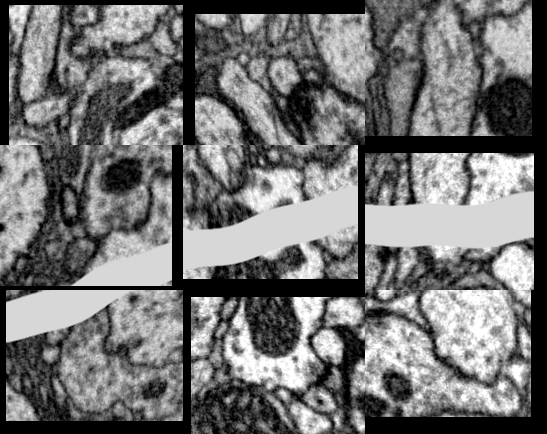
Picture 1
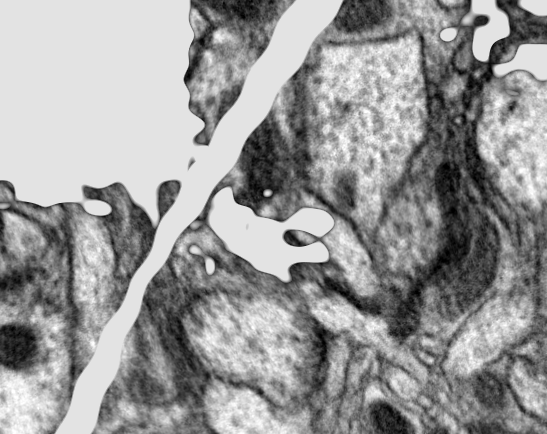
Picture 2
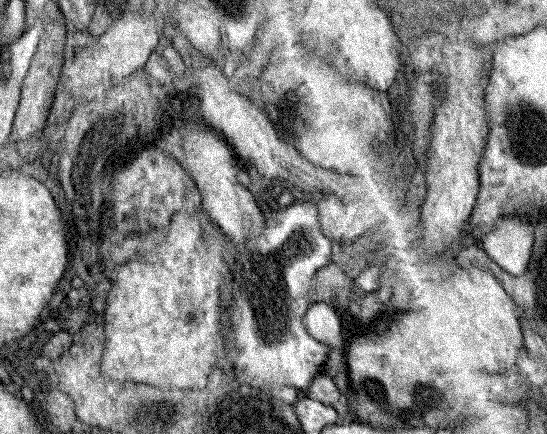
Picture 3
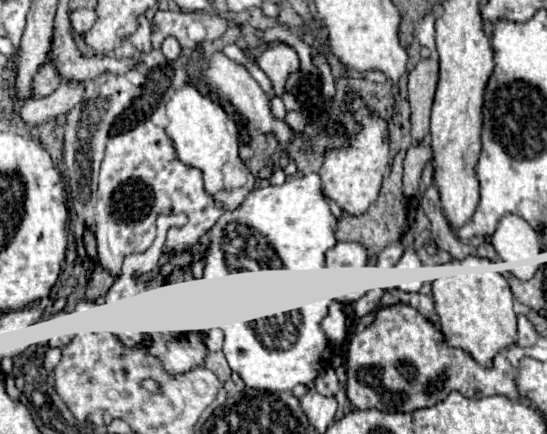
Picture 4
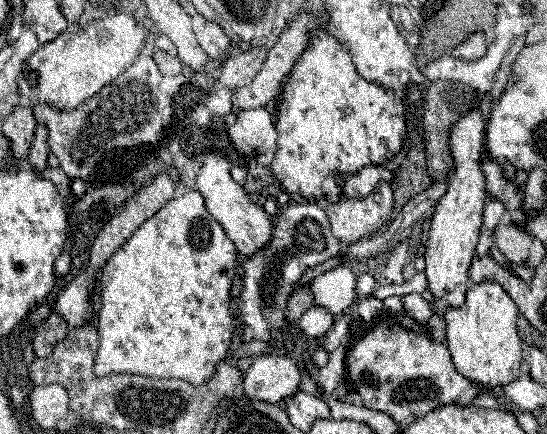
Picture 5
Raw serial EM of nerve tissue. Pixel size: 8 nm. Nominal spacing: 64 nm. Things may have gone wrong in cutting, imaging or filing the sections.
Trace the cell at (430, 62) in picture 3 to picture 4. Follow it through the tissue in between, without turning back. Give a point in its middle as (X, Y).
(425, 33)

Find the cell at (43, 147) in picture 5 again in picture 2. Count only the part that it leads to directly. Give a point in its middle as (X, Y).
(527, 246)

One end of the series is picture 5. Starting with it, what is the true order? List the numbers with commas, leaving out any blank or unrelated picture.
5, 2, 3, 1, 4

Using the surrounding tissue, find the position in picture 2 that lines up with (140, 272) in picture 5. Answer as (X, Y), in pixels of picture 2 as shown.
(394, 129)

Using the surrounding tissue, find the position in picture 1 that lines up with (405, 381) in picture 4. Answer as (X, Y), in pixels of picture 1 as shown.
(389, 389)

